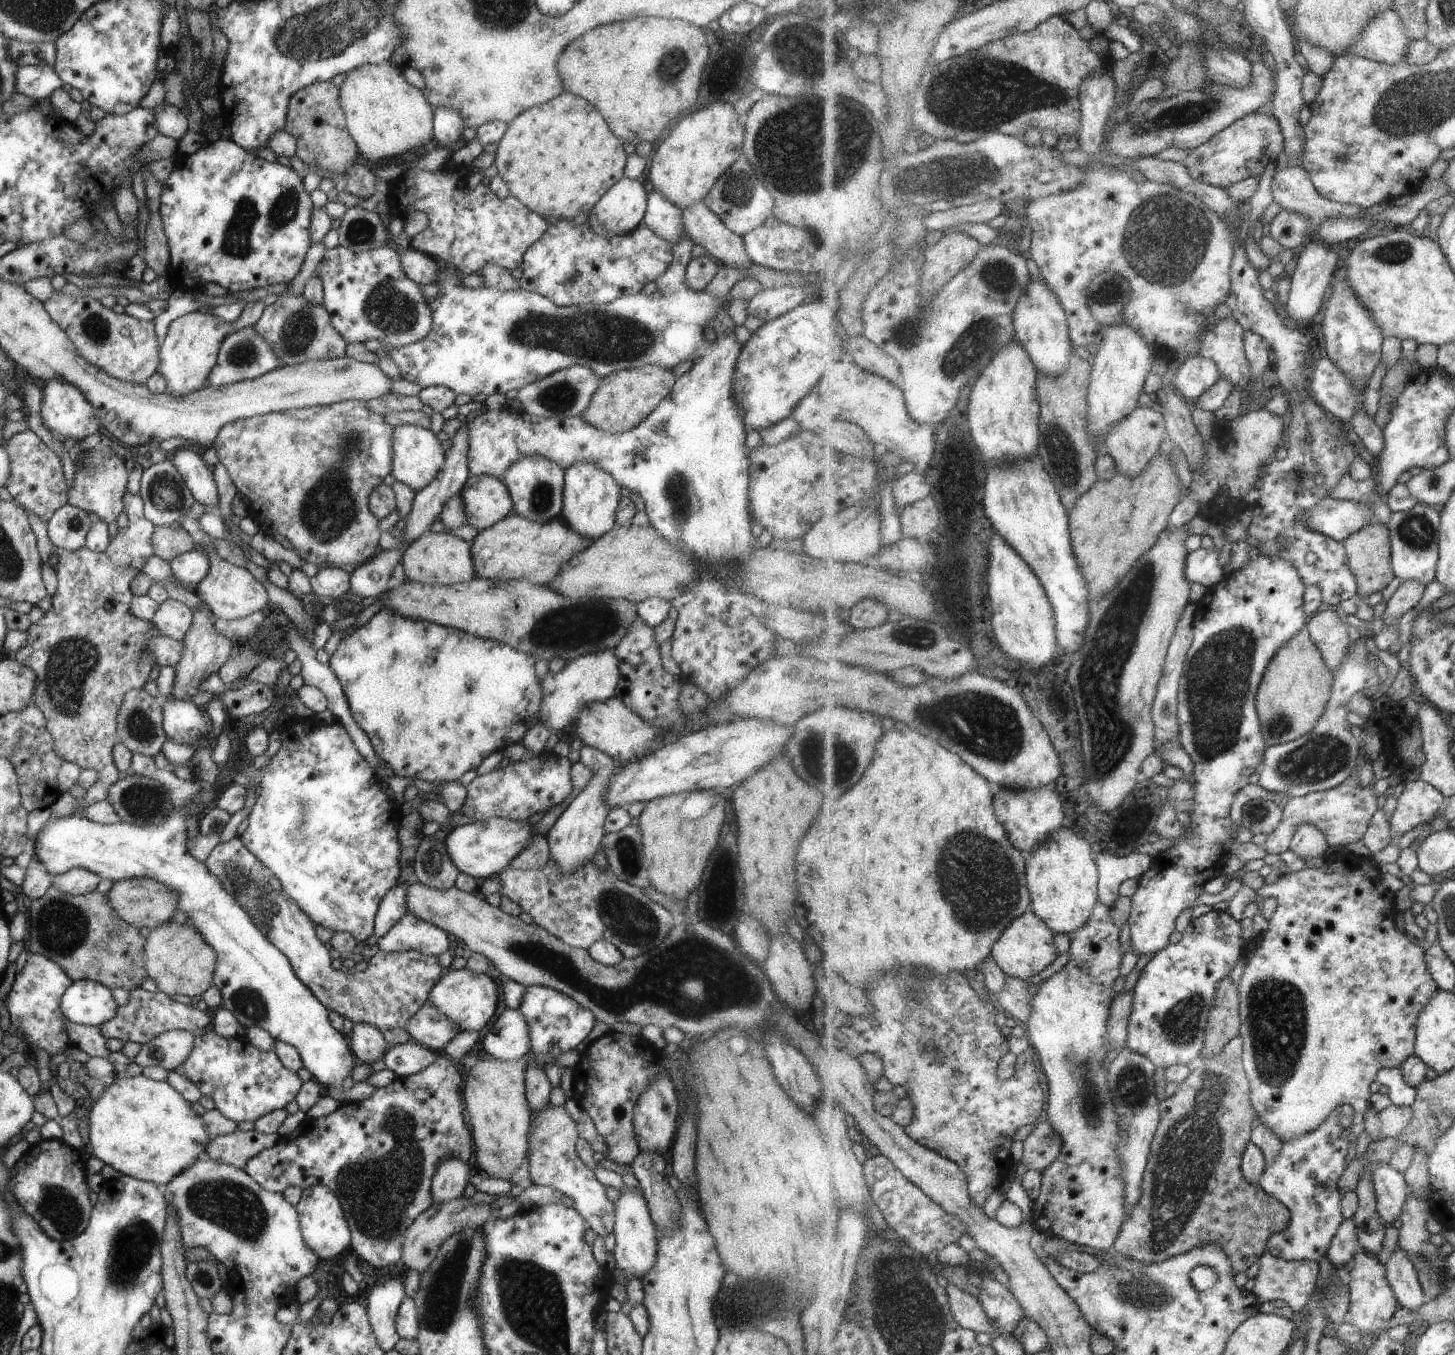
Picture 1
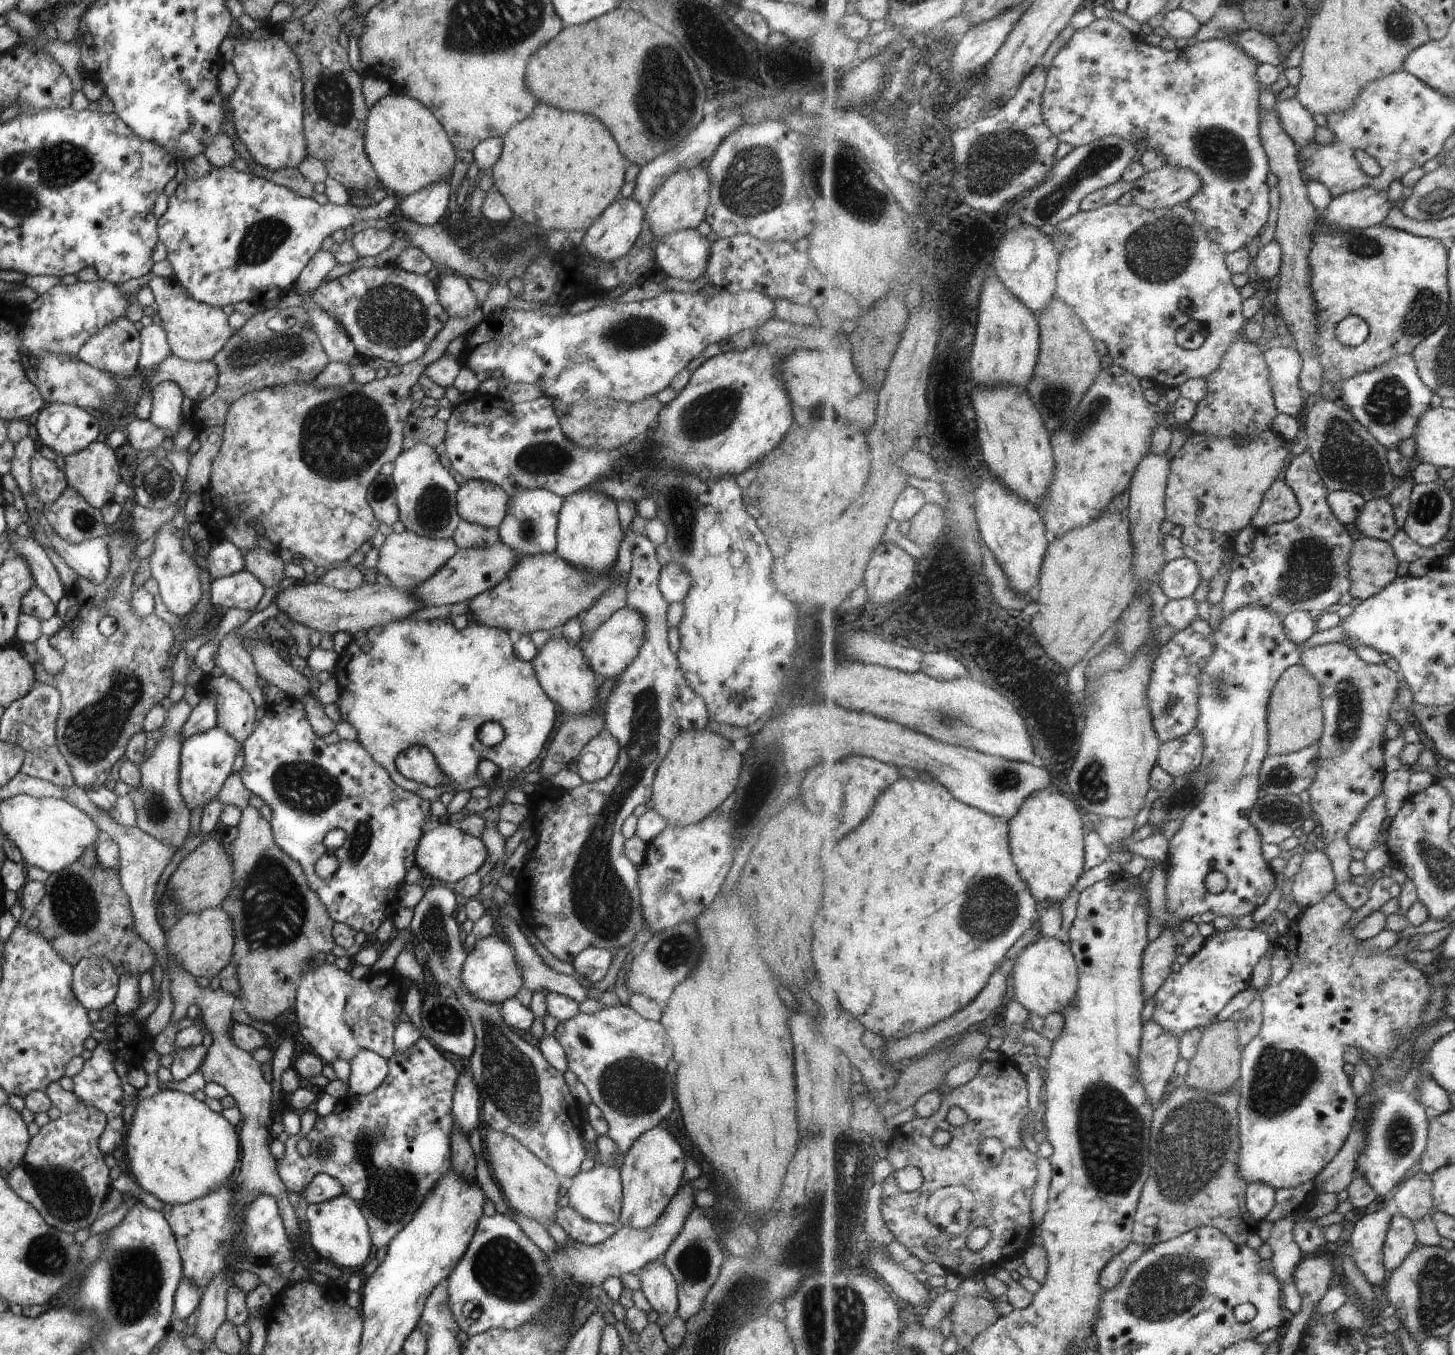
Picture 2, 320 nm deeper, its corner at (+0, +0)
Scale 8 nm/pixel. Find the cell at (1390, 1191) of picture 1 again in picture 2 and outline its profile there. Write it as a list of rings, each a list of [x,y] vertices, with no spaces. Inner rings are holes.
[[[1398,1211],[1391,1218],[1391,1226],[1385,1242],[1386,1268],[1392,1272],[1397,1270],[1415,1250],[1417,1241],[1414,1223]]]

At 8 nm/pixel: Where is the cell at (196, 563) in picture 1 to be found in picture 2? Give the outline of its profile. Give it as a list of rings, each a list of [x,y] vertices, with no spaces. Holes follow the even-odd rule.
[[[211,539],[210,543],[211,550],[206,560],[211,578],[218,579],[243,570],[244,551],[227,542],[227,539]]]

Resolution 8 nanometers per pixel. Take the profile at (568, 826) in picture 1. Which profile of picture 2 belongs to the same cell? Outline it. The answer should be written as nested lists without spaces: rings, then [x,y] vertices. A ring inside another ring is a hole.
[[[605,728],[583,745],[576,758],[577,774],[582,782],[590,783],[603,778],[615,764],[619,749],[617,739]]]

